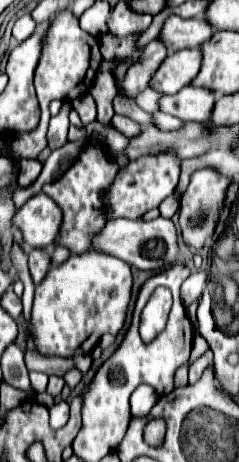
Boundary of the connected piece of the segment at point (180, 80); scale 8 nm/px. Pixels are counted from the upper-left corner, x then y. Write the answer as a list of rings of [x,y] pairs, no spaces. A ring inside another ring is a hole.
[[[201,50],[173,52],[165,58],[161,68],[155,72],[149,86],[163,94],[175,94],[187,84],[191,84],[191,80],[195,80],[195,76],[199,74],[201,62],[203,62]]]

